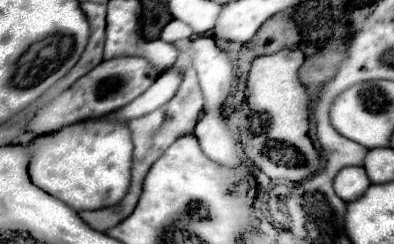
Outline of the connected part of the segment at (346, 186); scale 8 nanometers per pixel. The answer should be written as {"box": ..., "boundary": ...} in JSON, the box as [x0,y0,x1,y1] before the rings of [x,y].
{"box":[334,167,370,203],"boundary":[[[344,167],[334,179],[334,191],[346,203],[356,201],[370,187],[370,179],[362,167]]]}

